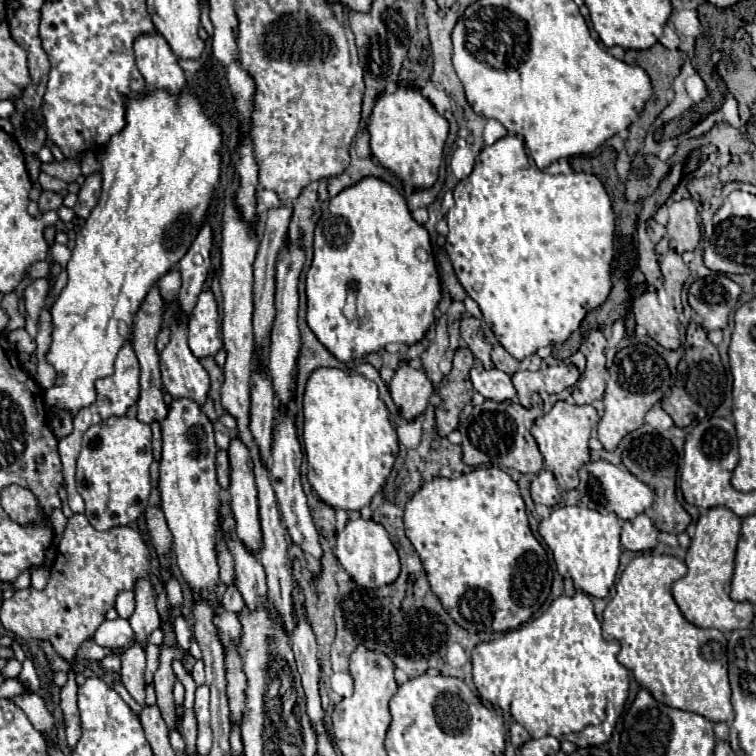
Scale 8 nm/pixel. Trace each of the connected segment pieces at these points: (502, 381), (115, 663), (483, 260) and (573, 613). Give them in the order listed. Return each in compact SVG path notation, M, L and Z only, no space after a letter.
M476 361L472 371L470 371L470 379L472 379L474 389L478 393L482 393L486 399L492 399L492 401L516 399L516 389L514 389L510 377L504 371L496 369L496 367L486 371L482 367L482 363Z
M108 653L108 655L104 655L104 657L98 661L98 665L100 665L104 671L118 673L118 671L120 671L120 657L114 655L114 653Z
M506 135L504 139L498 139L494 145L484 147L480 151L478 161L474 165L474 171L466 179L462 179L454 189L456 205L451 207L446 214L450 231L448 231L448 237L446 237L445 249L448 251L448 257L452 261L452 265L454 265L458 281L462 283L466 293L480 305L484 321L494 331L500 345L518 361L530 357L540 347L564 343L580 327L586 313L596 309L598 305L602 305L606 301L608 293L610 293L610 263L612 263L612 253L614 253L614 211L612 211L612 203L610 203L610 197L608 197L604 185L598 181L598 177L592 171L592 157L588 157L588 159L590 159L589 174L588 171L575 172L571 168L568 159L565 158L552 163L546 169L548 173L544 173L544 171L540 171L538 167L534 167L530 163L530 159L528 159L528 155L524 151L524 143L518 137Z
M576 589L572 597L560 595L554 599L538 619L506 631L494 641L478 643L472 649L472 677L480 699L500 705L502 711L508 709L534 739L552 735L558 741L572 741L578 747L592 747L610 739L628 699L628 669L618 663L618 651L618 641L606 641L602 637L602 627L594 615L590 597Z

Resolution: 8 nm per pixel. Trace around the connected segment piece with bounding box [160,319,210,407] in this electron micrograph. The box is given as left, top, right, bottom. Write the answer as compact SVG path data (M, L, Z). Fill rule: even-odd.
M174 319L170 331L170 343L160 353L164 389L172 399L186 397L202 407L210 391L210 377L186 343L186 323Z

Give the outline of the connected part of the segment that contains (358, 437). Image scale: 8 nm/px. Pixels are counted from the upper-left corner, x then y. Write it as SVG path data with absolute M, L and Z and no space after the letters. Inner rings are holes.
M362 363L354 369L316 369L310 375L304 391L304 449L308 459L308 483L326 505L344 511L360 511L382 491L398 455L398 437L396 427L390 421L388 403L388 387L370 363Z

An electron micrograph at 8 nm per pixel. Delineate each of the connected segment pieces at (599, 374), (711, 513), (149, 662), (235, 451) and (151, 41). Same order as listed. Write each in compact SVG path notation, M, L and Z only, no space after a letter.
M596 329L588 335L586 345L590 349L590 355L586 357L586 371L584 377L574 385L572 397L576 401L576 405L584 405L584 403L592 403L594 399L602 399L604 389L606 389L606 339L604 335Z
M712 507L702 511L696 523L696 535L688 547L688 573L672 585L672 595L684 617L698 627L712 627L724 633L744 629L754 619L754 609L748 601L738 603L730 599L730 581L734 575L734 557L740 537L742 519L728 507Z
M148 645L148 647L146 647L146 687L150 685L148 675L150 675L150 679L152 679L154 671L158 669L158 655L160 655L160 647L158 647L158 645Z
M232 435L232 443L228 447L230 455L230 509L236 521L234 533L244 543L244 547L252 553L258 553L262 547L262 531L258 519L258 497L254 483L254 463L246 445Z
M158 31L138 35L134 39L134 55L138 69L146 79L148 91L166 89L176 93L186 85L186 77L176 55Z

